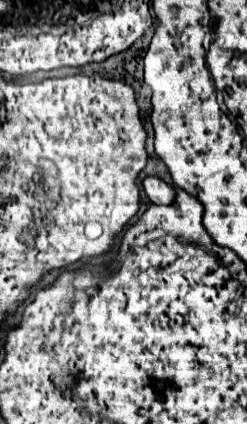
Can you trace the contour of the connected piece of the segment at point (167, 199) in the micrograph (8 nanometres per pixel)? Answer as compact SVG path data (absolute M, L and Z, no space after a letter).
M148 176L144 180L144 192L148 194L148 198L154 202L154 204L172 204L174 202L174 196L176 196L176 190L170 188L166 182L162 182L160 178L156 176Z

